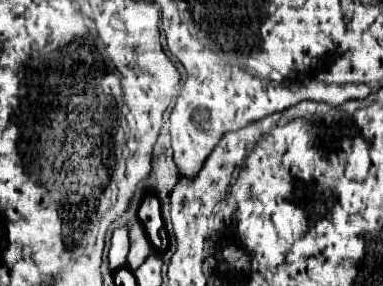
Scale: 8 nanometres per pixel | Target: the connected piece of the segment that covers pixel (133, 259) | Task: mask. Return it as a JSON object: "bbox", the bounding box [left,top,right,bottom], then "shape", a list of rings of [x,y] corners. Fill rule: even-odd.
{"bbox":[128,222,152,270],"shape":[[[136,222],[132,228],[130,228],[130,254],[128,254],[128,268],[130,270],[136,270],[144,260],[146,256],[152,252],[152,244],[146,236],[146,230],[142,226],[142,222]]]}

